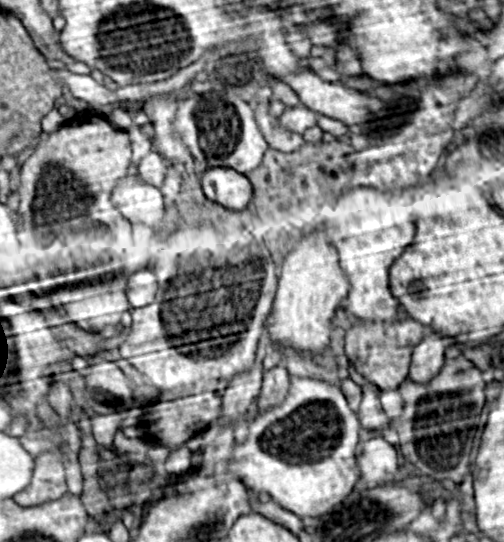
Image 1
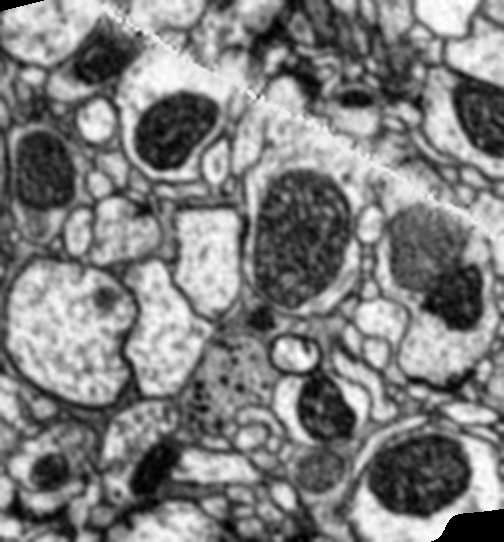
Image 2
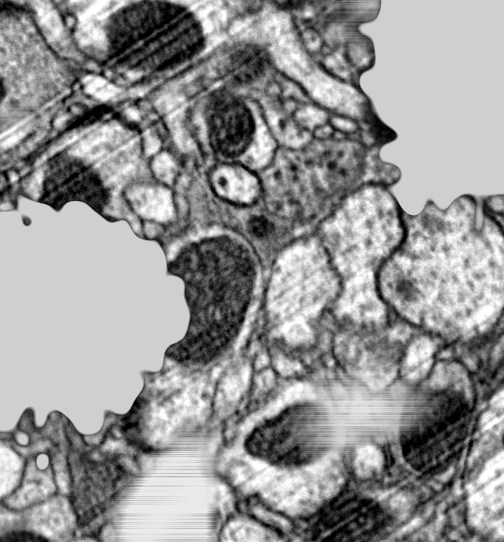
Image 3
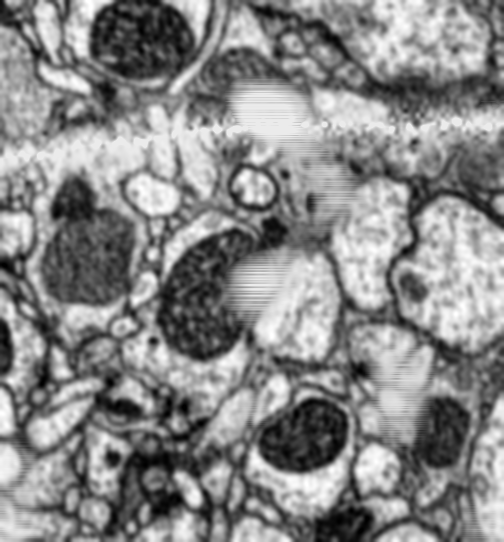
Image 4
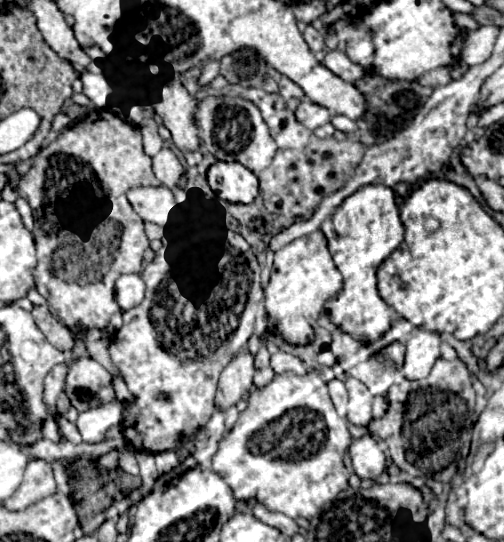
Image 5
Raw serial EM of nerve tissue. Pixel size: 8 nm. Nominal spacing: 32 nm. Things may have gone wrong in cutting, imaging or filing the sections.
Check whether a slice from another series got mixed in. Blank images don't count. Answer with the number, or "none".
none

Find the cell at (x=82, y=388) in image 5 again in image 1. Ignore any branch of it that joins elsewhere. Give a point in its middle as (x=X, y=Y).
(x=110, y=392)

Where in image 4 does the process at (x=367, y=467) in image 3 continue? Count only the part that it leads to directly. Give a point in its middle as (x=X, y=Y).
(x=378, y=469)

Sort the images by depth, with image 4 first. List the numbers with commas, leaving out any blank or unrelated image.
4, 2, 1, 3, 5

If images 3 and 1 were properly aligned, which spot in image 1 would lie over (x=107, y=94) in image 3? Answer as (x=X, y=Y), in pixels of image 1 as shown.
(x=96, y=96)

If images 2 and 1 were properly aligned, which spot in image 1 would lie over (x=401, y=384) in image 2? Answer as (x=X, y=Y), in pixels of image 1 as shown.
(x=134, y=131)

